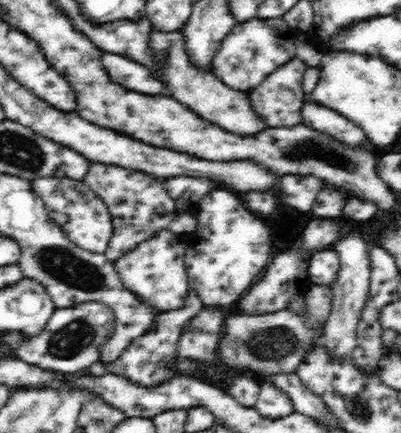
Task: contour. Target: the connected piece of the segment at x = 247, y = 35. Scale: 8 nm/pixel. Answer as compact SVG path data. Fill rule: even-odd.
M254 18L237 23L224 41L220 41L212 57L211 70L217 79L230 89L251 91L260 85L268 74L274 73L290 58L296 57L295 34L284 18Z

